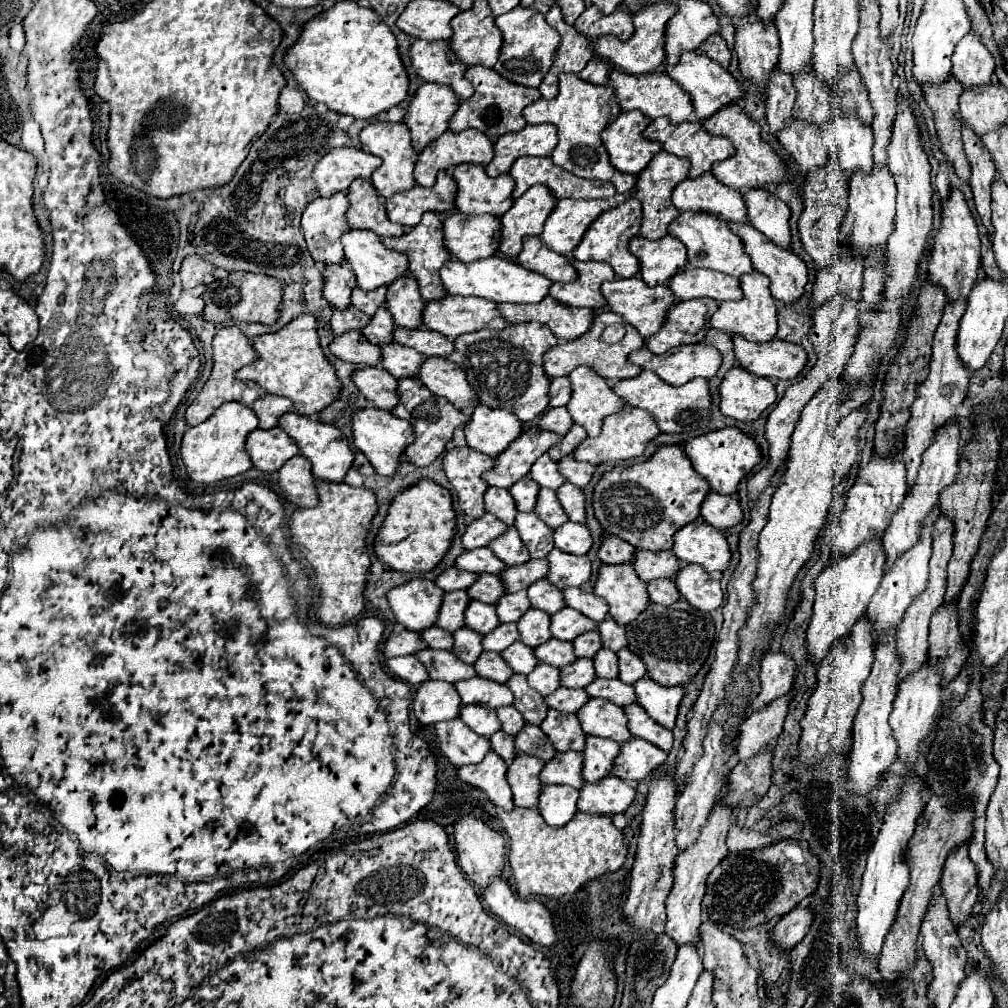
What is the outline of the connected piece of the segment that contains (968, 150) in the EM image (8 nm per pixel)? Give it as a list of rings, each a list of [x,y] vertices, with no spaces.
[[[963,126],[963,144],[967,160],[971,164],[969,184],[973,188],[973,200],[983,226],[991,234],[991,180],[995,178],[995,162],[991,158],[991,152],[983,146],[981,138],[969,126]]]

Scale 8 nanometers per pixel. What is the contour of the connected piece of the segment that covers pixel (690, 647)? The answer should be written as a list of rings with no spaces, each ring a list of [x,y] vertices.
[[[685,600],[671,606],[651,604],[635,622],[627,626],[629,650],[647,662],[649,678],[661,686],[685,686],[709,658],[715,642],[715,624],[709,614],[695,610]]]

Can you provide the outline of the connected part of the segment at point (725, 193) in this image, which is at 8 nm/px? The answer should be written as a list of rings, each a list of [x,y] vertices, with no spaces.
[[[711,172],[677,184],[673,190],[673,204],[681,212],[709,212],[727,222],[747,224],[747,208],[741,192],[723,186]]]

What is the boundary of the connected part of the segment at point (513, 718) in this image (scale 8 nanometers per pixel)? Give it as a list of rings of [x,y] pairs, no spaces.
[[[501,706],[497,710],[497,714],[499,714],[499,720],[503,724],[503,732],[507,732],[511,736],[519,734],[519,730],[523,730],[523,726],[527,724],[525,718],[513,706]]]

